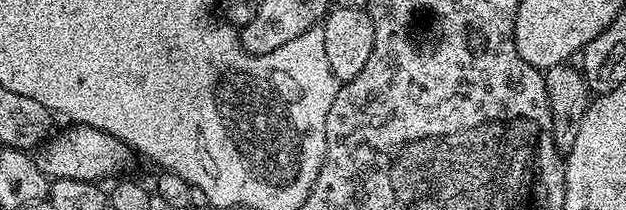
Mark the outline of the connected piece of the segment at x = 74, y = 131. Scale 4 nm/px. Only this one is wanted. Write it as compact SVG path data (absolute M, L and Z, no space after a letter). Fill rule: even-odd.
M70 124L69 129L54 132L49 140L37 146L35 160L39 171L53 181L59 179L83 179L84 181L104 182L104 177L116 178L135 160L135 154L127 143L107 135L95 127Z

